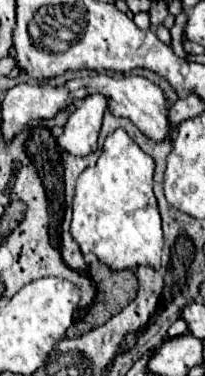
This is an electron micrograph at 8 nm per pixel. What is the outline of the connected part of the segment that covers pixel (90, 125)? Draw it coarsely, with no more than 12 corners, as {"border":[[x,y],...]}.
{"border":[[89,95],[69,115],[59,147],[73,155],[97,149],[107,99]]}

